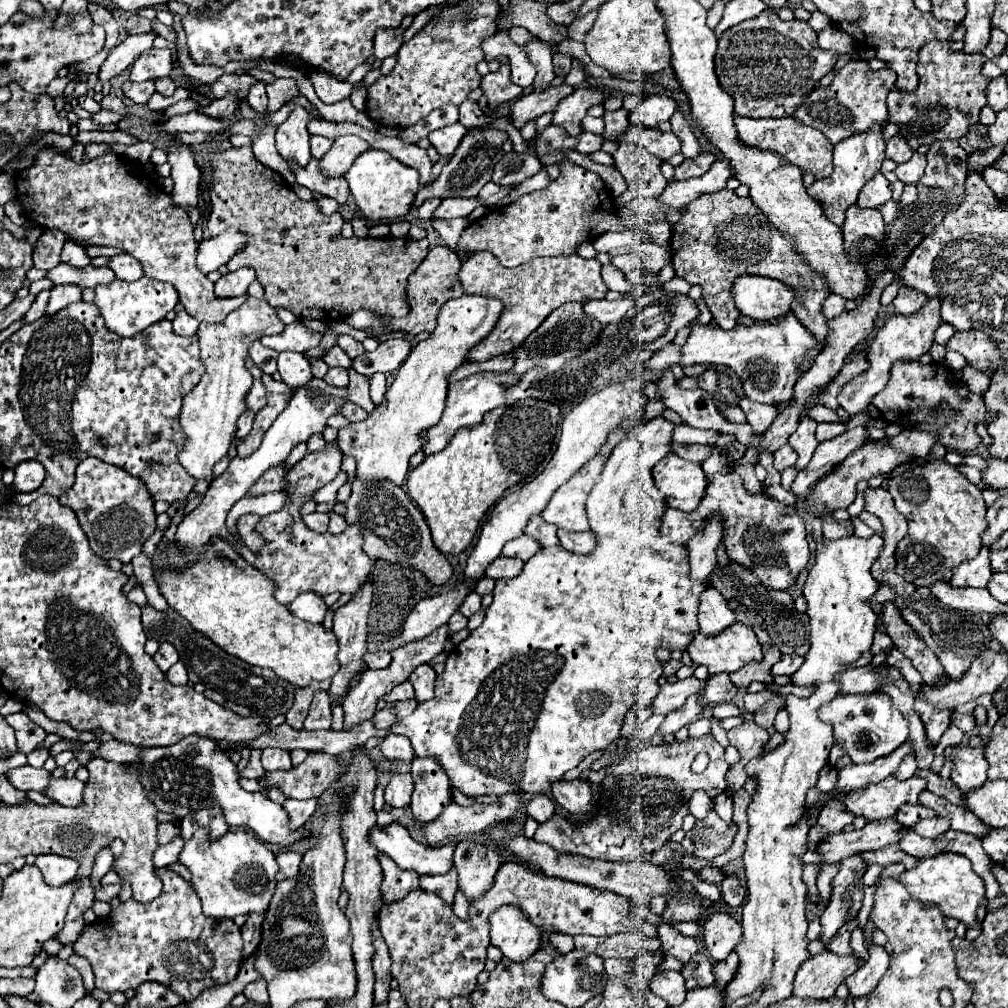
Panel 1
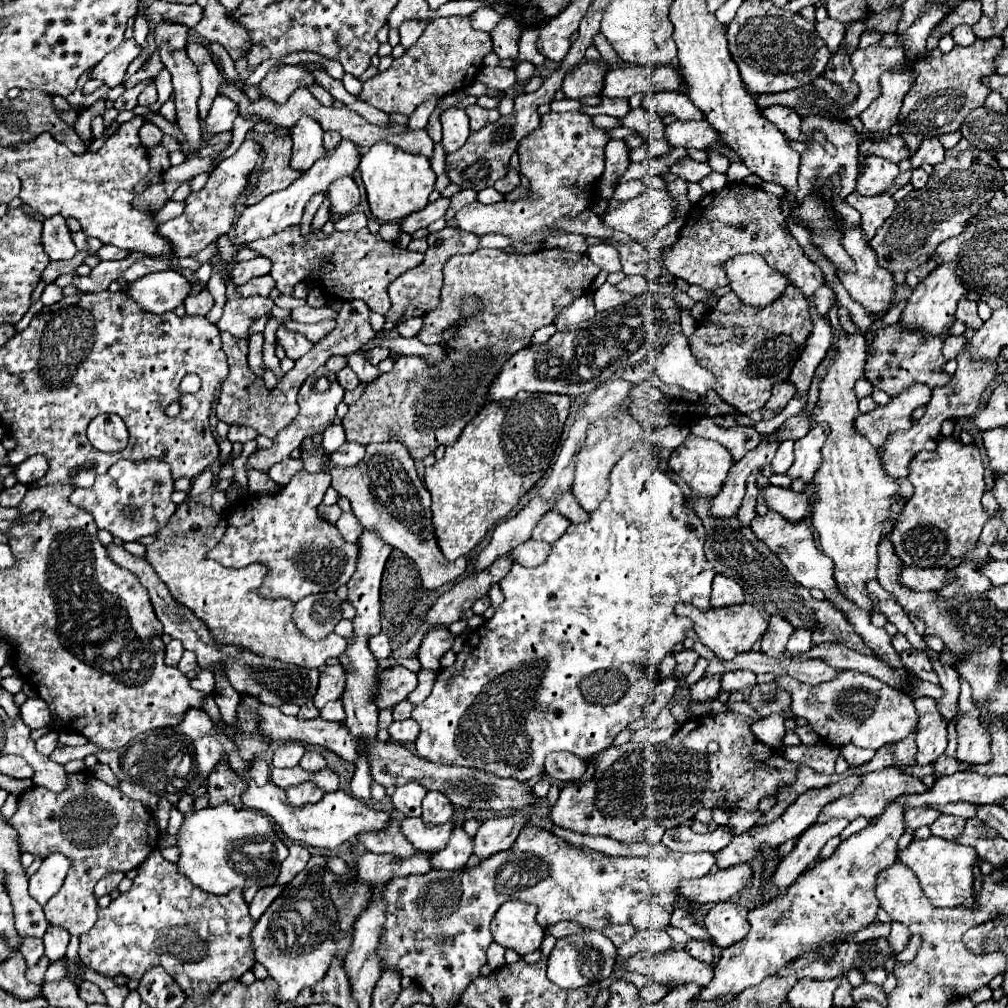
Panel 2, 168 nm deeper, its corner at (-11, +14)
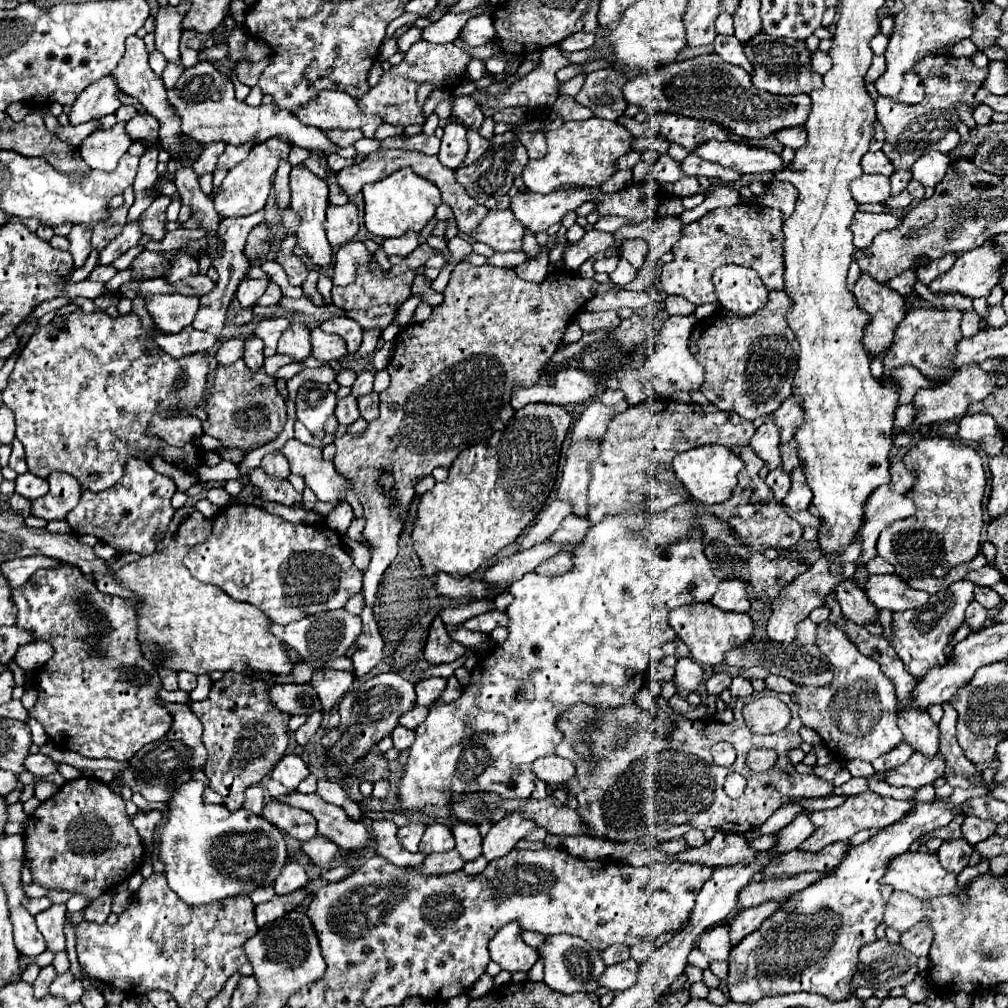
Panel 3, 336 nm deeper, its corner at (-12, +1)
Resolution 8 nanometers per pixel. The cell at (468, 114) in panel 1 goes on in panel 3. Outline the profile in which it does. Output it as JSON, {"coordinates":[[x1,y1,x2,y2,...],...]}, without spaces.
{"coordinates":[[468,131,468,145,470,145,470,151,468,151,466,159,464,159,464,165,474,163,484,151,488,151,488,147,490,147,490,139,482,137,478,131]]}

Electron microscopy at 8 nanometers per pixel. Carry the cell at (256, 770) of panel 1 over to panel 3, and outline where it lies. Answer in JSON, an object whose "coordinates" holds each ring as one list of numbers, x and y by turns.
{"coordinates":[[252,785,252,787,248,787,244,807,246,807,248,811,256,813,256,815,262,813,262,809,264,809,264,789,262,789,262,785]]}

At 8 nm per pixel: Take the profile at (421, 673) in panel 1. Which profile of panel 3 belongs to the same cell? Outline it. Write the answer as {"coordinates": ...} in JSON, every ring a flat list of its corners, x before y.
{"coordinates":[[436,617,432,621,432,627,430,627,430,633,428,633,428,641,426,641,426,647,424,647,424,659,430,663,430,665,438,665,438,663,452,663,456,661,458,657,462,657,466,653,466,647,456,643,440,617]]}

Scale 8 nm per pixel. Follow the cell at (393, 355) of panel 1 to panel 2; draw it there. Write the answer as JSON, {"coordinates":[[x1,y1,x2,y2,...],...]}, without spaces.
{"coordinates":[[371,348,369,352,365,352,365,358,367,362,371,362,373,366,377,366,381,360,385,360,389,356,389,350,387,348]]}

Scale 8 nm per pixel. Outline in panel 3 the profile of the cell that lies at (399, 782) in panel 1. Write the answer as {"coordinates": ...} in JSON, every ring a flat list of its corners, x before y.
{"coordinates":[[410,819,408,825,398,829,398,839,408,851,414,853,414,851,418,851,418,843,420,843,424,829,426,829,426,825,420,819]]}

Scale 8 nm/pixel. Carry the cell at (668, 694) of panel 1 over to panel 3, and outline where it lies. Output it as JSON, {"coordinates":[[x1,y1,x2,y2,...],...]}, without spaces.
{"coordinates":[[748,667,748,669,740,669,738,675,752,681,752,679,766,679,768,671,766,671,766,667]]}

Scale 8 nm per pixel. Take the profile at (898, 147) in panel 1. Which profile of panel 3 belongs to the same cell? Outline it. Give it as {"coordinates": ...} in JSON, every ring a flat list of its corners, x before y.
{"coordinates":[[876,151,876,153,866,153,864,157,862,157,862,169,866,171,866,173,882,173,882,175,886,175,886,177,890,177,892,173,894,173,894,167,892,167,892,163,888,161,888,157,882,153,882,151]]}

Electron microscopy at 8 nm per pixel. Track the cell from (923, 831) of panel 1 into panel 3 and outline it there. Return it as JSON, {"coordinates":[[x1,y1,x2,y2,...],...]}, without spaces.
{"coordinates":[[960,837,960,839,944,841,936,853,944,869,960,873,968,865,968,859,972,855,972,845,964,837]]}

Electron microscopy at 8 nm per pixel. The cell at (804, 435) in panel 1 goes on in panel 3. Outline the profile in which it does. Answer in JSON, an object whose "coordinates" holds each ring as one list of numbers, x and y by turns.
{"coordinates":[[800,463,792,471,792,487,784,497,784,505,788,505,792,511,802,511,802,509,808,509,810,501,812,501,812,491,804,477,804,463]]}

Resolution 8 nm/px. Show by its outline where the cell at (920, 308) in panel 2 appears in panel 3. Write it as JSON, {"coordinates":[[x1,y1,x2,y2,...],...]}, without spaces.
{"coordinates":[[994,245,976,247,960,255,952,269,928,285,932,293,960,293,964,297,988,297,1000,281,1004,253]]}

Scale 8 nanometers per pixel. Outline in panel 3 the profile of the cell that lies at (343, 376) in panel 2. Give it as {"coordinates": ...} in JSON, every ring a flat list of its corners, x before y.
{"coordinates":[[348,395,348,397,344,397,344,399,338,399,338,405,336,405,336,413,334,413,334,415,336,415,338,423,342,423,342,425,352,425,352,423,360,417,356,399,354,399,352,395]]}

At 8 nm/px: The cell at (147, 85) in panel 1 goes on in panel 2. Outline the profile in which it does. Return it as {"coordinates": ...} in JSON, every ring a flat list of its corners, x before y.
{"coordinates":[[149,84,141,96,139,96,139,106,151,106,157,102,157,90,155,90,155,84]]}

